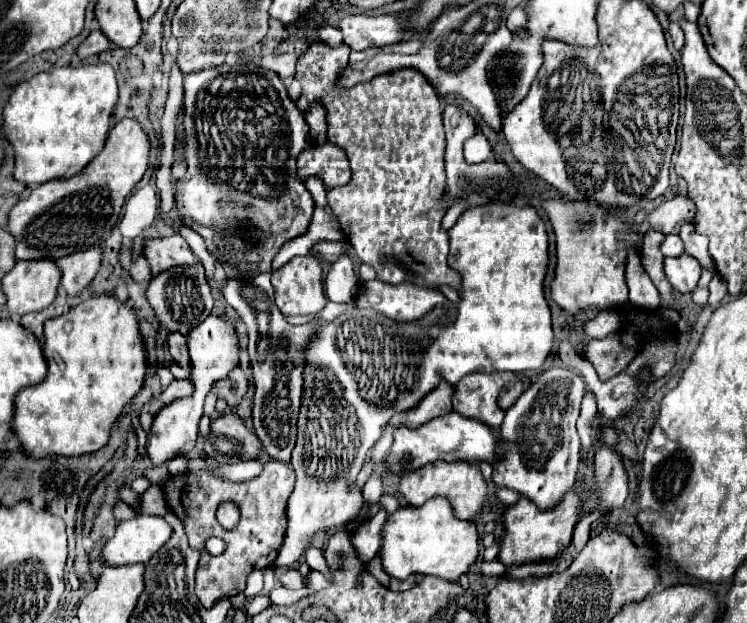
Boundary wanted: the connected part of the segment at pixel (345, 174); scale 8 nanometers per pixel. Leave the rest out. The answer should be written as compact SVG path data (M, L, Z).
M331 142L305 148L297 158L297 174L301 180L307 176L319 176L327 188L341 186L351 180L347 154L343 154L343 150Z

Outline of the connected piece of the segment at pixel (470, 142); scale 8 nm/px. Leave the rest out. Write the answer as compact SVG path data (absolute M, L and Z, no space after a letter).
M481 129L464 143L463 152L468 163L480 163L493 157L491 144Z

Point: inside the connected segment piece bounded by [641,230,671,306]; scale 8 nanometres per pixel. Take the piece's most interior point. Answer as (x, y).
(652, 259)

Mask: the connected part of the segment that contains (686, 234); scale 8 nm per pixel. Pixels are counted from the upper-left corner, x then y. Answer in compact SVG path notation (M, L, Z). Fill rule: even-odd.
M681 226L679 236L681 236L683 244L685 244L685 252L691 254L691 256L695 256L703 268L707 268L707 270L711 270L711 272L717 274L715 262L713 262L709 250L707 250L707 238L703 238L701 234L697 234L693 230L693 226Z

